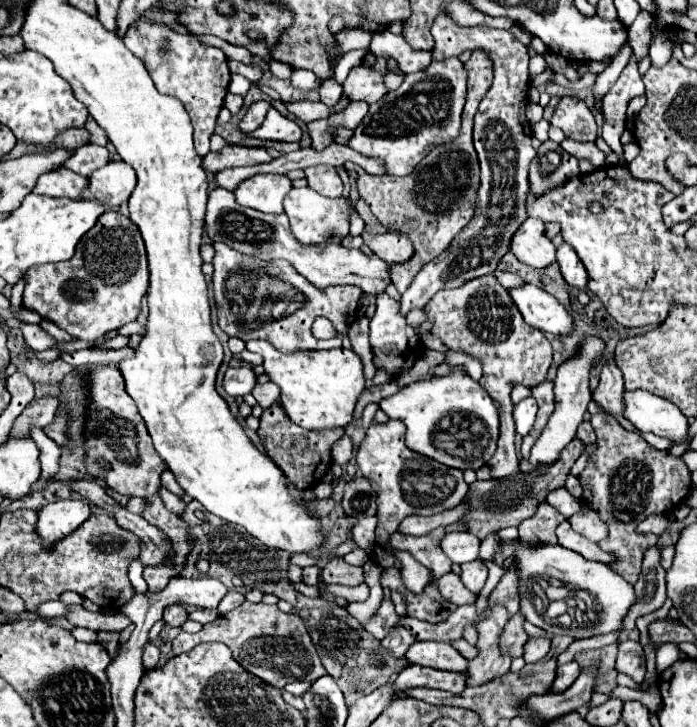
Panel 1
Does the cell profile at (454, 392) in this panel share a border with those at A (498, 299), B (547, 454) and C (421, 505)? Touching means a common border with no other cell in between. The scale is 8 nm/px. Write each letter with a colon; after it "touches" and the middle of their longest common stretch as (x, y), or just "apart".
A: touches (498, 436)
B: apart
C: touches (422, 454)

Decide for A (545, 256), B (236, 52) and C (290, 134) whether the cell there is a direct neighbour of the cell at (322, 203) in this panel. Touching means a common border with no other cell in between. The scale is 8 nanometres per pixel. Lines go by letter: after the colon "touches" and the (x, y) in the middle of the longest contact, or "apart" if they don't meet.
A: apart
B: apart
C: apart

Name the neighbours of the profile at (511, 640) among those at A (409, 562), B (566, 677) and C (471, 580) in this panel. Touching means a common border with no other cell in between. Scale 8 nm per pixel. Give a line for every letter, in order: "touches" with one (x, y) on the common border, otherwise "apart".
A: apart
B: apart
C: apart

